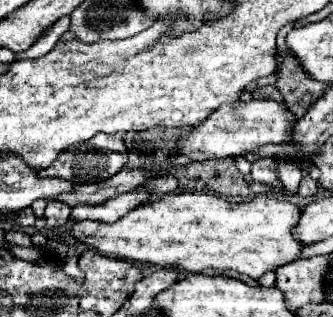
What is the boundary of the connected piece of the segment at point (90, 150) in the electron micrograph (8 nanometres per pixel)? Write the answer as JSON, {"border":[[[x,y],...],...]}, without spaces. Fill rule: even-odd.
{"border":[[[96,134],[92,140],[76,146],[74,150],[62,152],[56,162],[52,162],[48,168],[40,170],[40,178],[62,178],[74,184],[86,184],[86,182],[100,182],[116,172],[120,172],[128,162],[128,150],[124,144],[122,134]]]}

